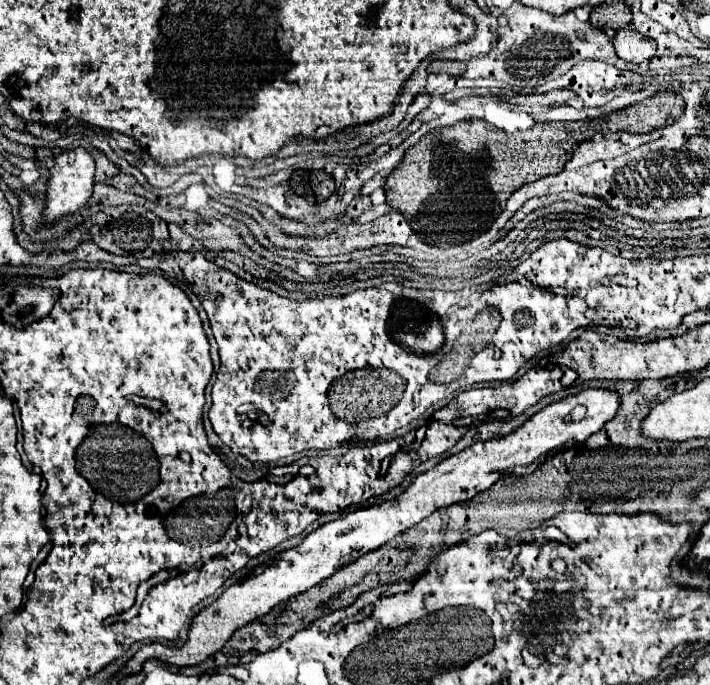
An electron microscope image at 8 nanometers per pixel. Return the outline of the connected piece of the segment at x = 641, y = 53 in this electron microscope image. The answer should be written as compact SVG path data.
M625 28L615 36L615 50L621 60L641 64L655 56L655 40L647 40L647 36Z

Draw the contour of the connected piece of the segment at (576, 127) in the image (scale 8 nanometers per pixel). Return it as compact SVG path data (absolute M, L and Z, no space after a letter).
M603 118L549 122L535 124L527 132L507 134L483 120L463 120L449 128L431 130L407 150L401 164L387 176L387 204L407 218L425 244L463 244L471 234L489 230L507 198L525 182L559 174L571 158L573 146L599 132L599 124Z

